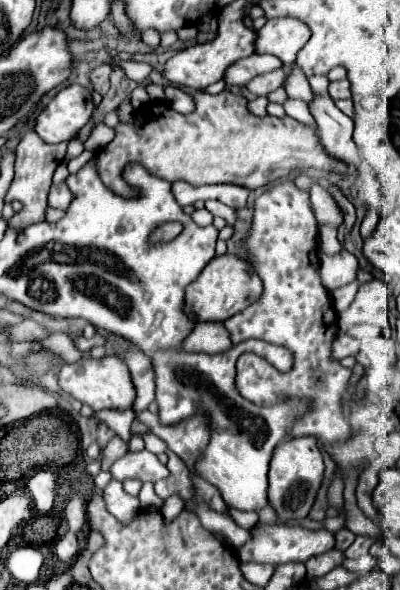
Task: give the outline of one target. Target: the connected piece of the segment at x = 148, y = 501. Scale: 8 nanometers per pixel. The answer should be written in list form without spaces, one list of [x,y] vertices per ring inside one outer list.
[[[146,482],[142,486],[142,490],[140,490],[140,494],[138,494],[138,500],[140,500],[140,506],[142,508],[162,508],[162,498],[158,498],[156,496],[156,492],[154,492],[153,483]]]

